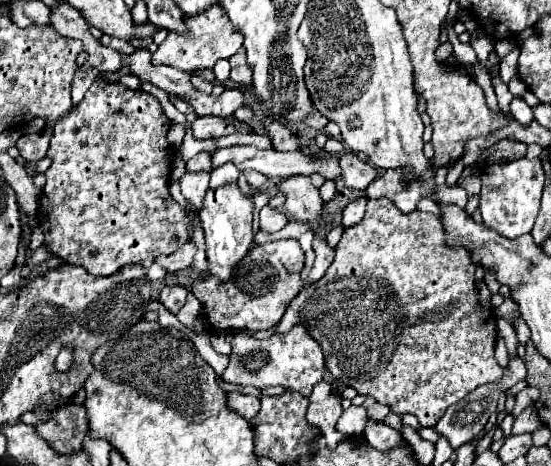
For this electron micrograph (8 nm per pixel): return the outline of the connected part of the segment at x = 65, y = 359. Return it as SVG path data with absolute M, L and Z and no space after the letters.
M65 347L61 349L61 353L57 355L57 361L55 361L55 369L57 371L67 371L73 362L73 349L71 347Z

